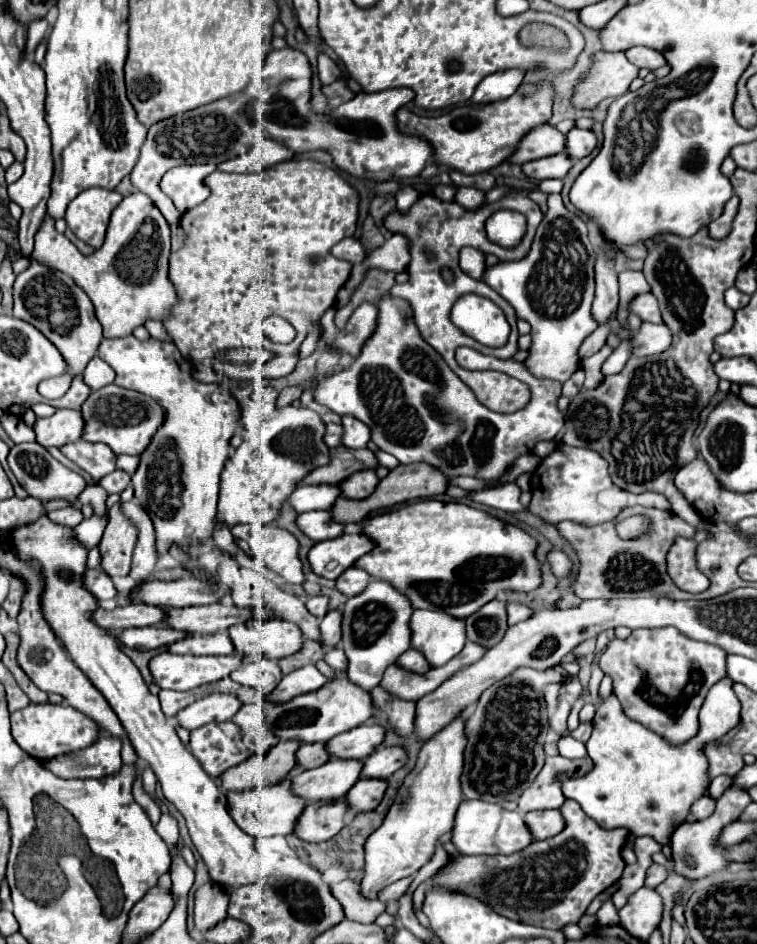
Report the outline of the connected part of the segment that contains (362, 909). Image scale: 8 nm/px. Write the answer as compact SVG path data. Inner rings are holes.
M343 880L331 886L331 892L341 902L345 916L349 920L369 924L369 922L375 922L377 916L385 912L385 904L379 900L365 900L365 896L361 896L361 890L353 880Z

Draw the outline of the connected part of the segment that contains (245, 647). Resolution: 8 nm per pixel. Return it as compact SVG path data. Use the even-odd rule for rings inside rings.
M249 620L249 624L235 624L229 628L235 652L245 656L245 662L257 662L259 658L279 660L295 654L303 644L303 634L291 622L273 620Z

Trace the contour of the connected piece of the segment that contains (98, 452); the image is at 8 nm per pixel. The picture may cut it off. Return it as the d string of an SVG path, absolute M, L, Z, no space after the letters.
M79 440L73 444L65 444L61 452L87 474L91 474L95 480L101 480L117 468L117 456L107 444L89 444L85 440Z

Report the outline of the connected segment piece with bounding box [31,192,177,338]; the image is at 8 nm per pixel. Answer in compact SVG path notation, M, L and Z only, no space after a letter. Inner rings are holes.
M143 192L129 194L113 210L105 244L91 256L83 256L63 234L51 224L51 216L41 222L35 236L35 250L31 258L37 258L51 268L69 274L91 298L95 316L103 326L105 338L129 336L133 328L141 326L147 318L163 320L177 296L167 278L169 270L169 224L161 216L159 208L151 204Z

